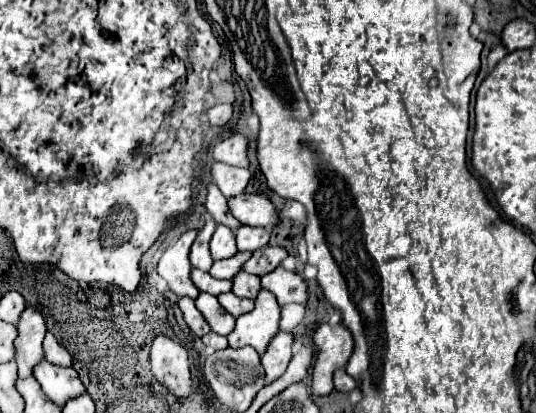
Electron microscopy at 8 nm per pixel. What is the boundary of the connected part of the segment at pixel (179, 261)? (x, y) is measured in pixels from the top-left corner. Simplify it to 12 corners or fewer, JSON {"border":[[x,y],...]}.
{"border":[[188,229],[158,263],[158,273],[178,297],[196,299],[188,251],[196,229]]}

